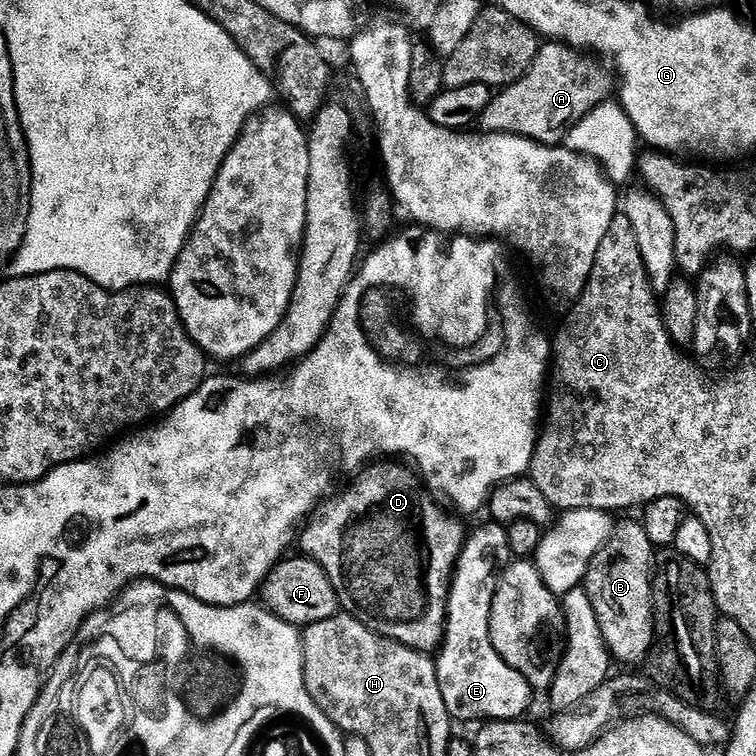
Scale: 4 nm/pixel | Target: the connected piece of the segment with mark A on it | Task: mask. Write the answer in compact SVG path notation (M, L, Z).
M541 43L540 52L527 72L493 95L490 106L486 106L478 121L479 131L521 136L539 144L563 145L569 128L586 118L586 114L599 104L613 99L613 73L603 63L595 62L600 63L591 55L566 44Z

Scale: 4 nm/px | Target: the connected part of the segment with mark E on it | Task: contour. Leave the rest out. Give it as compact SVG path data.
M456 594L449 595L448 607L452 609L448 614L448 622L444 629L444 643L438 649L438 655L435 657L436 673L438 674L438 686L442 690L442 702L446 702L446 710L453 721L460 720L480 720L479 722L491 722L493 720L519 720L525 714L524 711L532 704L534 690L494 650L494 642L488 633L487 623L483 619L475 620L472 616L459 616L456 613L456 607L460 600Z

